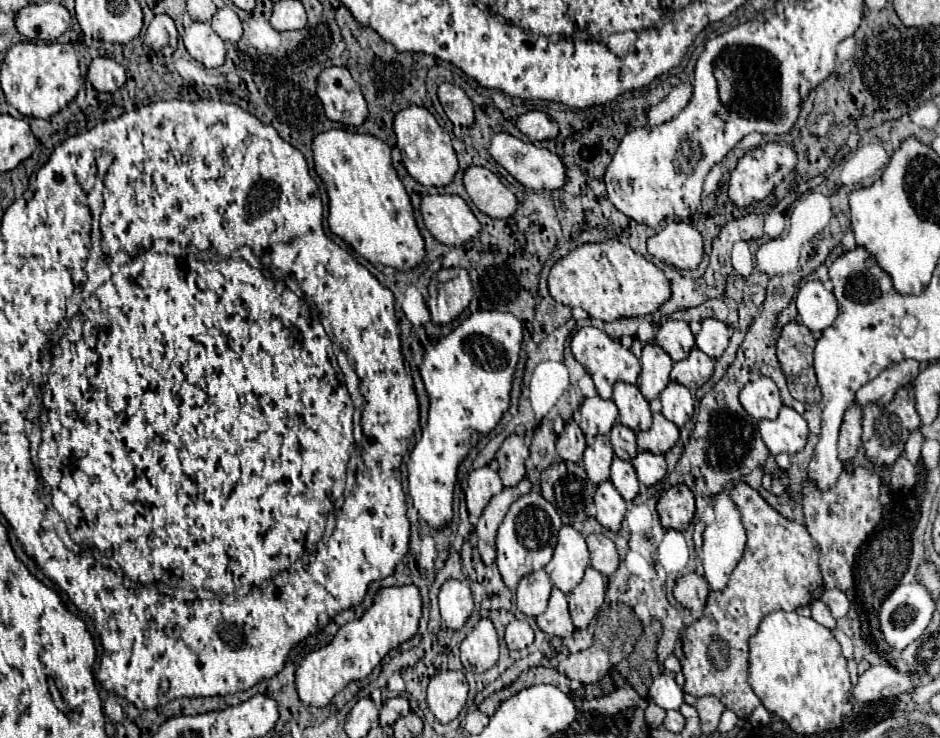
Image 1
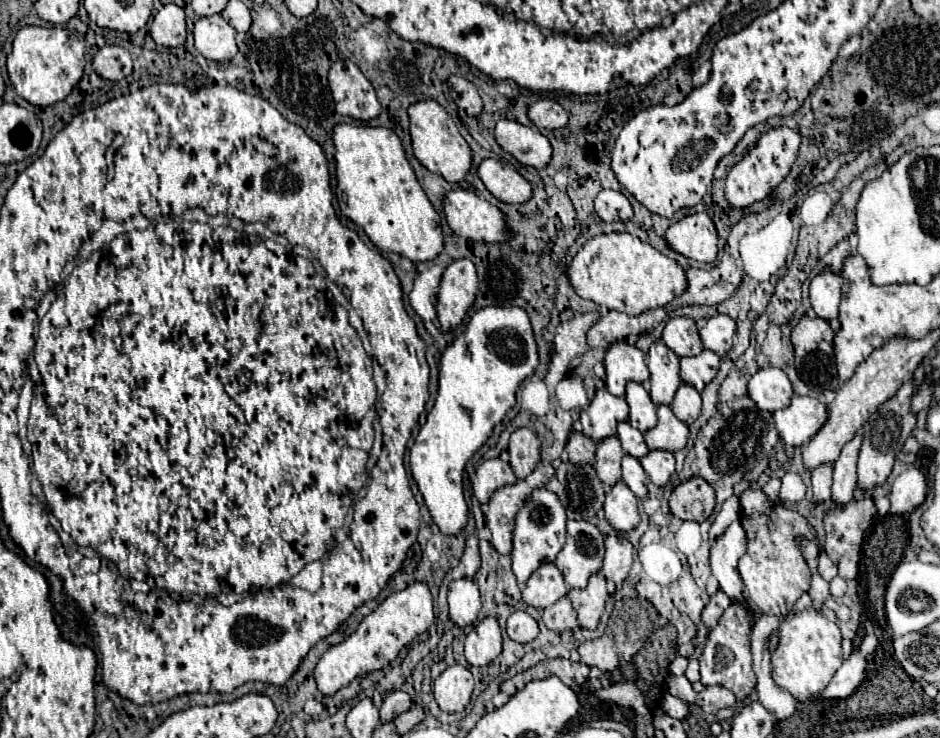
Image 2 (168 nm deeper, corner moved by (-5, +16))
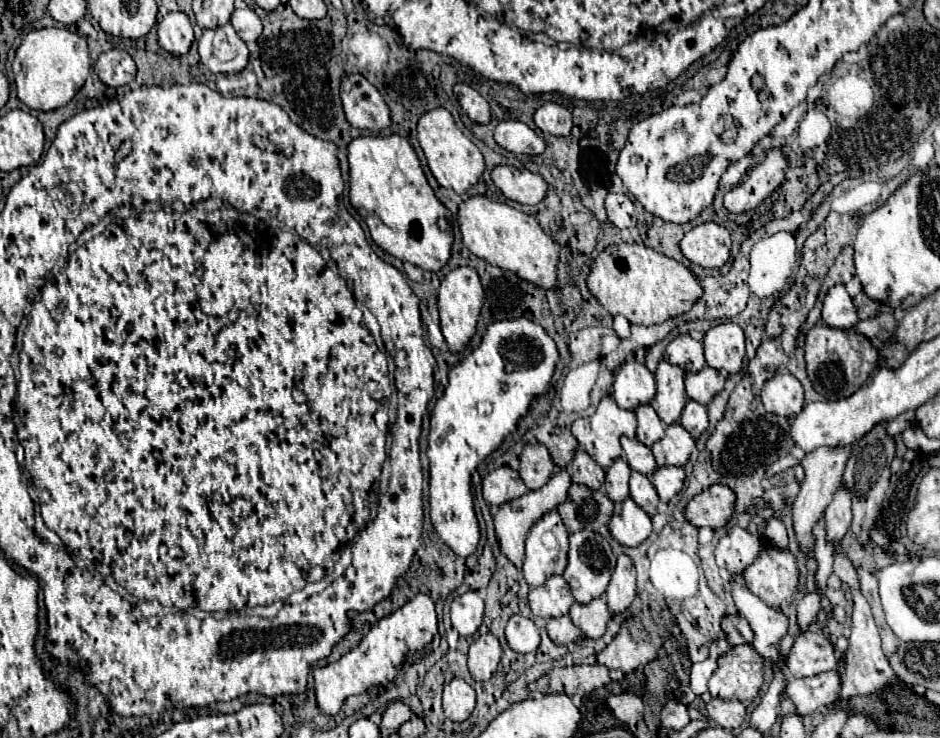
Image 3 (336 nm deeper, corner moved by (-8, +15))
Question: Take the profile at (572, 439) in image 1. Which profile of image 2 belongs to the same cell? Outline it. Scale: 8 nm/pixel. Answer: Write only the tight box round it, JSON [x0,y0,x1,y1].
[566,432,596,464]

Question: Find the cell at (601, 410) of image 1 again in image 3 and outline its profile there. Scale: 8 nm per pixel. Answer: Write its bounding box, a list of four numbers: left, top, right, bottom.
[571,397,637,469]

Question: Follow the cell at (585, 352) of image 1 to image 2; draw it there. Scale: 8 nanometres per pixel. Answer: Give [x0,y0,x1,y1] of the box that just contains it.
[604,342,650,396]

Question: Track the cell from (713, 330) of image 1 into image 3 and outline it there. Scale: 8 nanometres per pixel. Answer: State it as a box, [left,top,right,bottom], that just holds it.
[703,321,745,373]

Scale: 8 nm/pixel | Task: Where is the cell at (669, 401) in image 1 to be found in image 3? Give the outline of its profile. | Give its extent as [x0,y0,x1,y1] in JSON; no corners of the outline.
[679,399,709,439]

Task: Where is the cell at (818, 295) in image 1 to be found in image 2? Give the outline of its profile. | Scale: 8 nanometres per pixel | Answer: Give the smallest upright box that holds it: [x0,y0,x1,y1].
[810,272,842,320]

